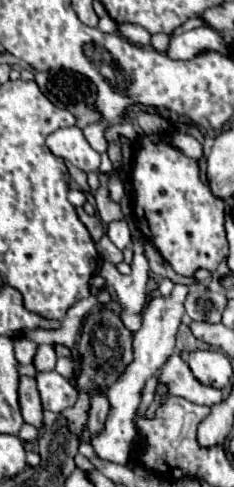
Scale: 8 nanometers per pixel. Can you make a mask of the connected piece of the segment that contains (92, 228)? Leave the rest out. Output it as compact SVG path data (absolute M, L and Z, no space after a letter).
M78 208L78 216L80 216L80 220L84 222L84 226L88 228L92 240L98 242L98 240L102 238L102 234L104 234L104 224L102 224L102 220L100 220L98 216L88 216L82 208Z

